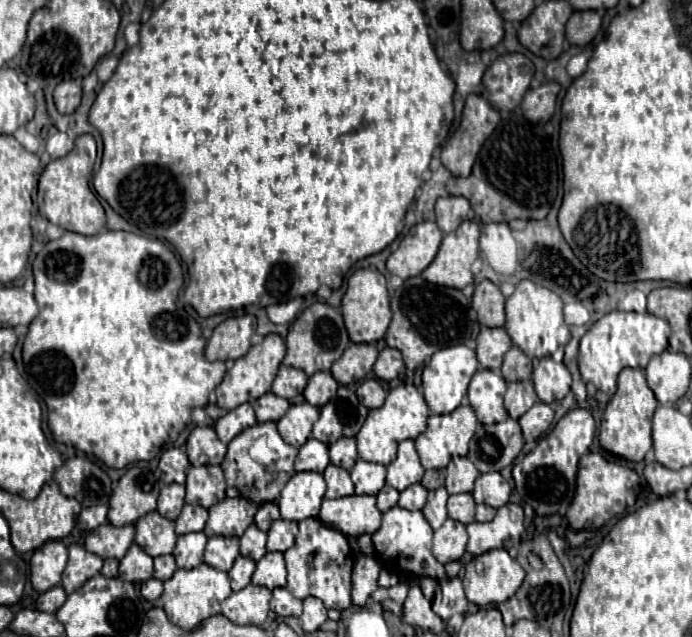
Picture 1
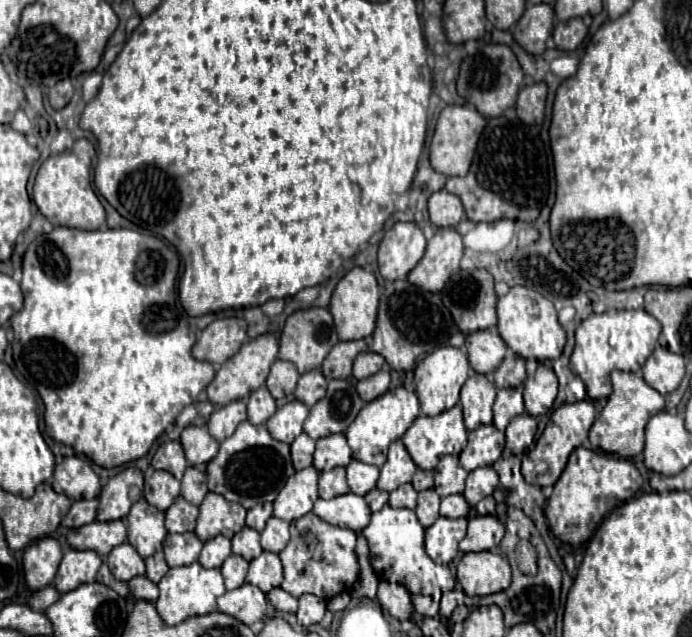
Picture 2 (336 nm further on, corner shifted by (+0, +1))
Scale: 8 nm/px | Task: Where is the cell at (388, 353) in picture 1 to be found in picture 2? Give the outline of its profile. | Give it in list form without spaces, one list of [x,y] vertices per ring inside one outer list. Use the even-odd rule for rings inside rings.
[[[361,352],[361,354],[355,358],[355,364],[353,364],[353,376],[355,376],[357,380],[361,380],[361,378],[367,378],[367,376],[377,374],[383,366],[385,366],[385,358],[383,358],[381,354]]]

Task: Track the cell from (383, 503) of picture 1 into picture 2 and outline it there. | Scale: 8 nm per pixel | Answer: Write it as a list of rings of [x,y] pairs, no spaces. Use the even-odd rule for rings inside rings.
[[[373,488],[369,494],[365,494],[365,500],[367,500],[369,508],[371,508],[373,512],[377,512],[377,510],[381,510],[381,508],[387,504],[387,500],[389,500],[389,492],[383,492],[383,490]]]

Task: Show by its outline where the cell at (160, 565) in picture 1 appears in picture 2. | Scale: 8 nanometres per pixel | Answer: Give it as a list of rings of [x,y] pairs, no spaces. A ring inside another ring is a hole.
[[[157,552],[157,554],[149,556],[149,558],[145,560],[145,564],[147,564],[147,578],[153,580],[153,582],[159,582],[159,580],[167,574],[167,570],[169,570],[163,552]]]

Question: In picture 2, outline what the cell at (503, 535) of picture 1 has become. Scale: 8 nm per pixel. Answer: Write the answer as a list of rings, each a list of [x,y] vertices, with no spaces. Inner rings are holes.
[[[473,516],[469,518],[467,536],[461,540],[461,552],[481,552],[497,548],[505,536],[505,526],[495,516]]]

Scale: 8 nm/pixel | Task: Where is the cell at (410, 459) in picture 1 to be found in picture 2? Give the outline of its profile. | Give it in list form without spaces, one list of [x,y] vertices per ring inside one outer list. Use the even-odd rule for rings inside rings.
[[[397,440],[397,442],[393,442],[389,446],[389,458],[381,468],[381,476],[377,480],[377,488],[393,492],[395,488],[411,482],[415,470],[417,470],[417,466],[411,460],[407,448],[403,446],[401,440]]]

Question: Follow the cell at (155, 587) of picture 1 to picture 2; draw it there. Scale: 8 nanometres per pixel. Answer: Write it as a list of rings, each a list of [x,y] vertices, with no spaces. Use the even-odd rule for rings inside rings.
[[[137,576],[129,580],[129,592],[139,598],[139,600],[147,600],[147,602],[155,602],[159,596],[159,588],[155,582],[151,582],[147,576]]]

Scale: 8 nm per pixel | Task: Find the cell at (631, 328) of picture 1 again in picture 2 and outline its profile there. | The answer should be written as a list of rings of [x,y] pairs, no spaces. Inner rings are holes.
[[[643,308],[591,314],[575,330],[575,350],[571,354],[569,366],[585,382],[591,400],[607,398],[611,394],[611,382],[609,382],[611,370],[617,368],[617,370],[639,372],[645,360],[651,356],[659,334],[661,334],[661,324]]]

